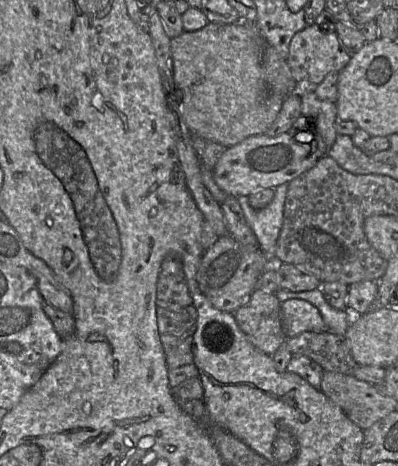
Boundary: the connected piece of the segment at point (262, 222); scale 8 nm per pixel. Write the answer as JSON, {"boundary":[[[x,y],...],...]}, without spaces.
{"boundary":[[[284,183],[274,189],[273,200],[269,205],[259,210],[250,206],[248,196],[236,197],[248,226],[258,239],[260,249],[272,260],[283,226],[284,207],[289,184]]]}

